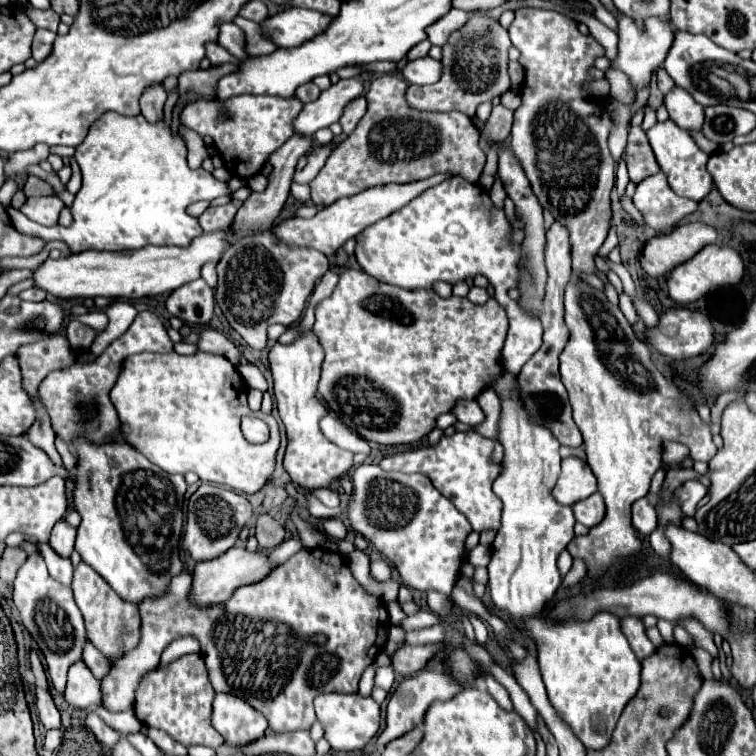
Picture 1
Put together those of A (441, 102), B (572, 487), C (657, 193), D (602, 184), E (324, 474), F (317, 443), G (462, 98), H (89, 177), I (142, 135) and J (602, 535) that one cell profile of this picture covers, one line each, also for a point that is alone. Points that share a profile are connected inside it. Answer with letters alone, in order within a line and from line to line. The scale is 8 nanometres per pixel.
A G
B
C
D
E F
H I
J

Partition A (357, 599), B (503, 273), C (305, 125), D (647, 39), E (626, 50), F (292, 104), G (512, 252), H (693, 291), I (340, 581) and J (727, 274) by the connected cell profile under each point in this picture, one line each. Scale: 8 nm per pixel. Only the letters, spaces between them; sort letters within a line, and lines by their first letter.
A I
B G
C
D E
F
H J

